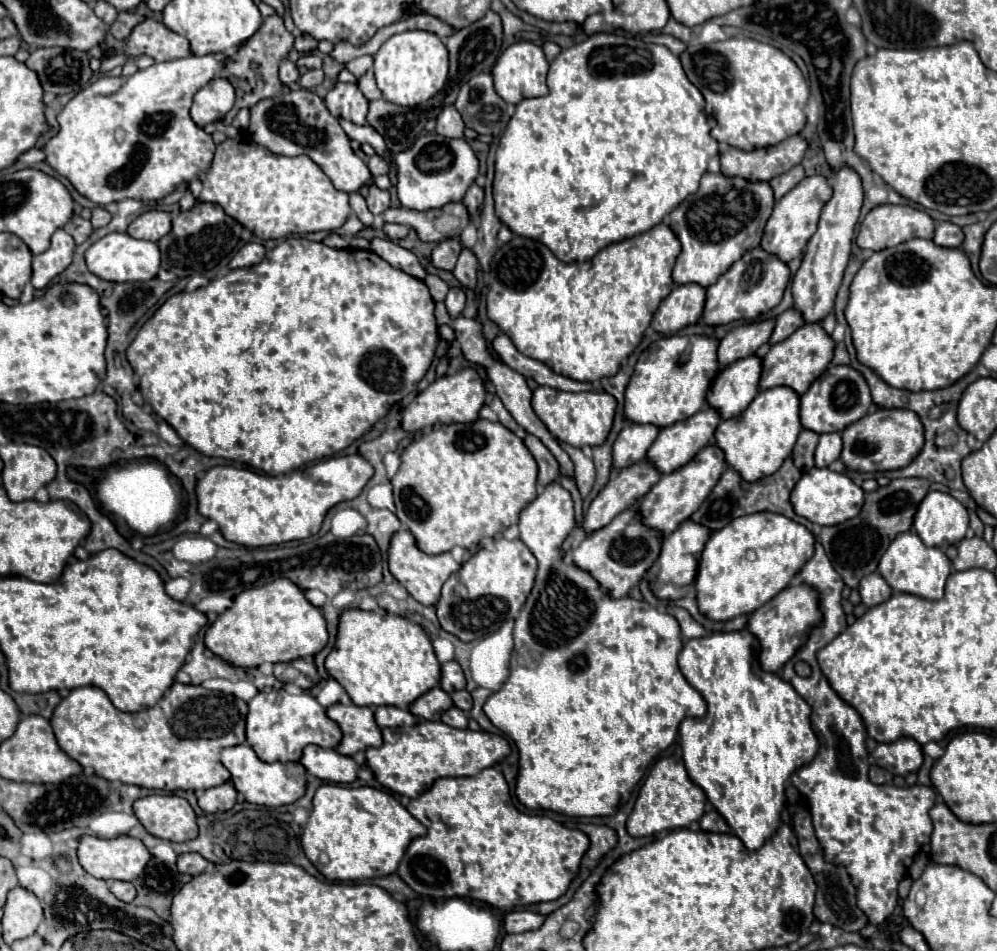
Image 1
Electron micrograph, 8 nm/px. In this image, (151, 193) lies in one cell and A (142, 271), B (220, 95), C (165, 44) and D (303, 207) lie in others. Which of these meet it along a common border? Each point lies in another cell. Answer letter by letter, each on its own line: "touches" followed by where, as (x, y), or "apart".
A: apart
B: touches (192, 100)
C: touches (173, 59)
D: touches (211, 162)

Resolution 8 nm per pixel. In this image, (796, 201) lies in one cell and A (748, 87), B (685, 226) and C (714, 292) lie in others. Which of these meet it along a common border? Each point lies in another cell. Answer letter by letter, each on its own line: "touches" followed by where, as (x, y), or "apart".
A: apart
B: touches (766, 222)
C: touches (773, 253)

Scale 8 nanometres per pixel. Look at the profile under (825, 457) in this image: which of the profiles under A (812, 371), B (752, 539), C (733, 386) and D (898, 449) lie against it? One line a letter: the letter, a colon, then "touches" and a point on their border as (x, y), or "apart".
A: apart
B: apart
C: apart
D: touches (841, 444)

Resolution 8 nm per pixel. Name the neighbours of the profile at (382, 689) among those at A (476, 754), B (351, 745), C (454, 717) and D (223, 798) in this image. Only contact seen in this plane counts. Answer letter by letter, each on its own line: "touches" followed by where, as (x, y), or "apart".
A: apart
B: touches (362, 705)
C: apart
D: apart

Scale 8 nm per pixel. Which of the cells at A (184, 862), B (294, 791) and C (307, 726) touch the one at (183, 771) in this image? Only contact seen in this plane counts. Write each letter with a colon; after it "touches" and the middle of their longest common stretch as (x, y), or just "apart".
A: apart
B: touches (222, 762)
C: touches (245, 722)

